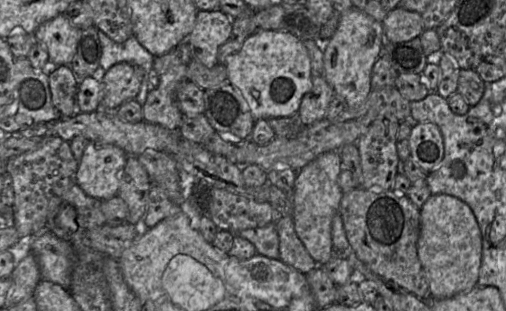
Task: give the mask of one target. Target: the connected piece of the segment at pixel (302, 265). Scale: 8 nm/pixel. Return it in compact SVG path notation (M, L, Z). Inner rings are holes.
M282 215L275 221L275 227L279 237L279 259L281 261L303 274L307 274L318 266L297 236L293 217Z

